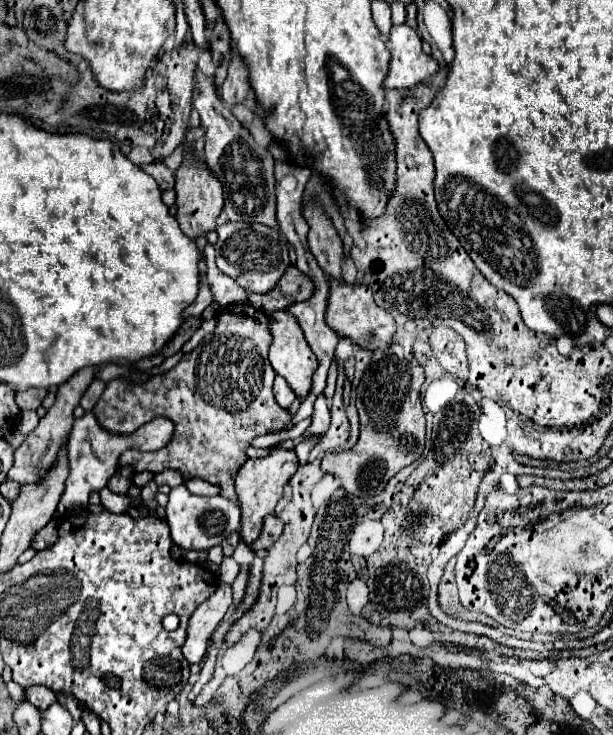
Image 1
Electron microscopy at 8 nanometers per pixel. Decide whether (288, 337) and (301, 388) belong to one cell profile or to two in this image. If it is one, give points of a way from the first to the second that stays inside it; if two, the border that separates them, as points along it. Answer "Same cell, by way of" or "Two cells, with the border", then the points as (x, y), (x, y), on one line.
Same cell, by way of (294, 363)

